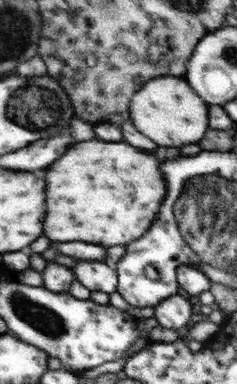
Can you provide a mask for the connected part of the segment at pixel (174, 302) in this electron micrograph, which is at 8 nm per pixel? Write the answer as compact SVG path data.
M177 294L159 301L154 307L154 317L159 326L177 330L191 318L191 306L186 295Z

